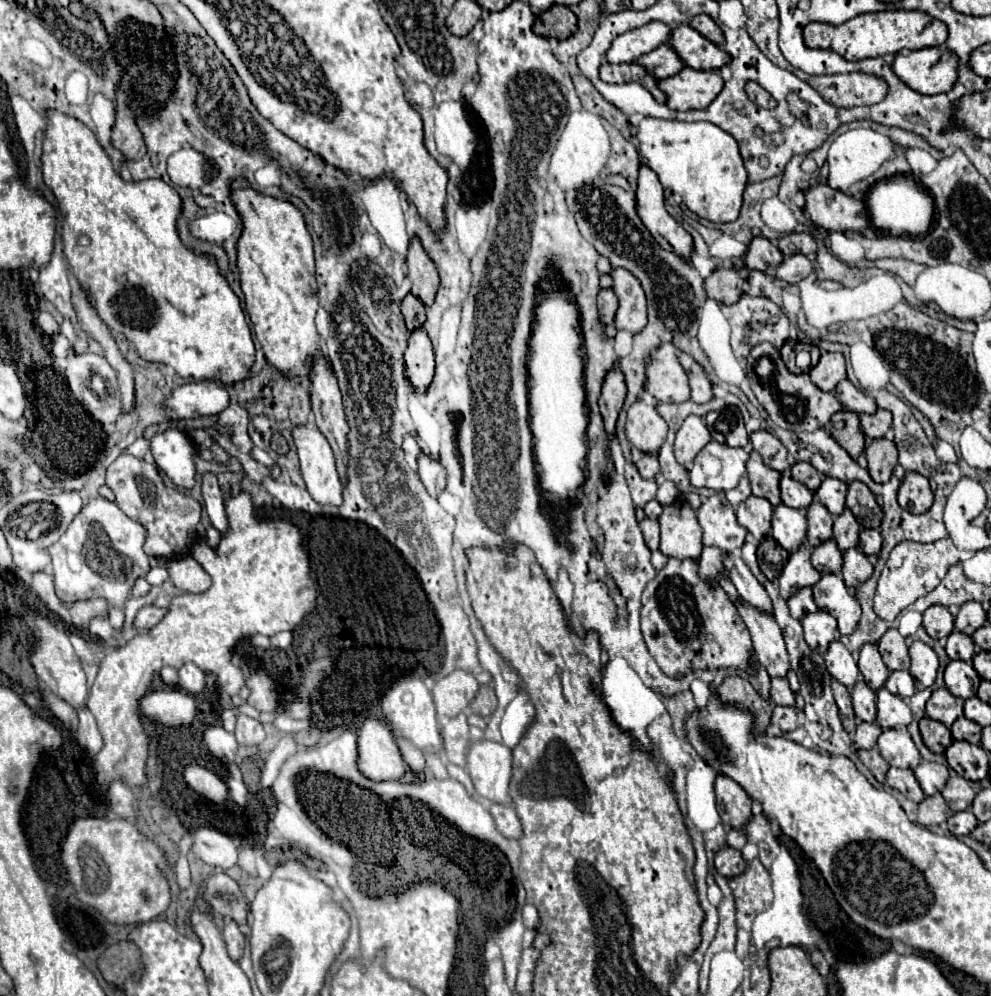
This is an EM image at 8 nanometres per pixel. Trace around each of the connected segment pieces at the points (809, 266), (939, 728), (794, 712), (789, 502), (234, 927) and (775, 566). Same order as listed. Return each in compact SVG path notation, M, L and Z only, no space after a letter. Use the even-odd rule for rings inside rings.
M796 254L796 256L790 256L786 258L780 266L778 266L778 272L776 272L776 278L788 282L788 284L798 284L800 280L808 278L810 274L814 272L814 262L804 256L804 254Z
M924 716L920 720L920 734L922 734L922 740L924 744L932 750L932 752L944 752L954 740L952 740L952 734L950 730L940 724L938 720L932 720L928 716Z
M776 706L774 708L774 714L772 714L772 724L778 724L784 732L790 732L790 730L796 730L798 726L798 708L792 706Z
M788 474L782 476L780 480L780 490L782 490L782 502L790 508L798 508L798 510L806 510L808 504L812 504L814 494L804 488L804 484L792 480Z
M226 920L224 924L224 940L228 946L228 954L232 960L240 960L242 956L242 948L244 948L244 934L240 932L240 926L234 920Z
M766 536L758 546L758 564L764 576L768 580L776 580L786 562L788 562L788 552L780 548L780 544L776 544L772 536Z

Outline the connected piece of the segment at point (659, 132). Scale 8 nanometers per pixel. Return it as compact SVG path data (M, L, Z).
M644 118L638 126L636 134L640 142L640 154L646 160L646 164L658 174L664 188L670 188L672 192L682 196L682 202L690 212L694 212L698 218L710 220L710 222L734 222L742 208L742 194L748 182L748 172L744 168L740 146L738 142L718 128L716 124L708 122L680 122L680 120L662 120L662 118Z

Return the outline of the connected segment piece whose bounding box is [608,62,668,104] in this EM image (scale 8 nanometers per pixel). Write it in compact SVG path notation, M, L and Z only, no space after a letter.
M630 62L630 64L610 64L608 66L612 72L614 82L640 82L644 88L650 90L650 94L660 102L666 104L668 96L658 88L658 80L640 64Z

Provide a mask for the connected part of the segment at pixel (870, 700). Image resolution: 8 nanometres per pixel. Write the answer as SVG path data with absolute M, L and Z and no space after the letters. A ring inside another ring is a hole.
M858 680L852 688L852 704L858 720L876 722L876 694L864 684L864 680Z

